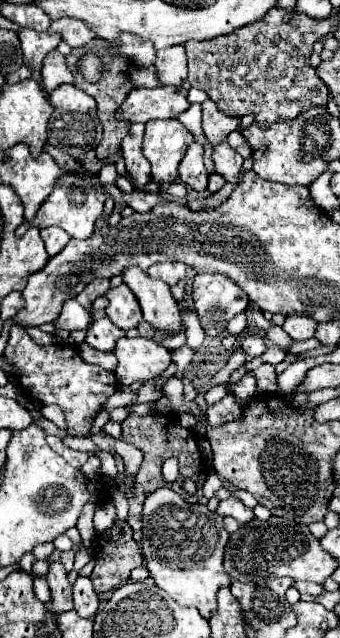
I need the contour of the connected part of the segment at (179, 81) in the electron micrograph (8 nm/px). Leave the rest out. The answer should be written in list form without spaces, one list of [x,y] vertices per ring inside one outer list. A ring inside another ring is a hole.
[[[183,45],[167,47],[157,51],[157,77],[163,85],[175,85],[181,87],[187,79],[187,55]]]

